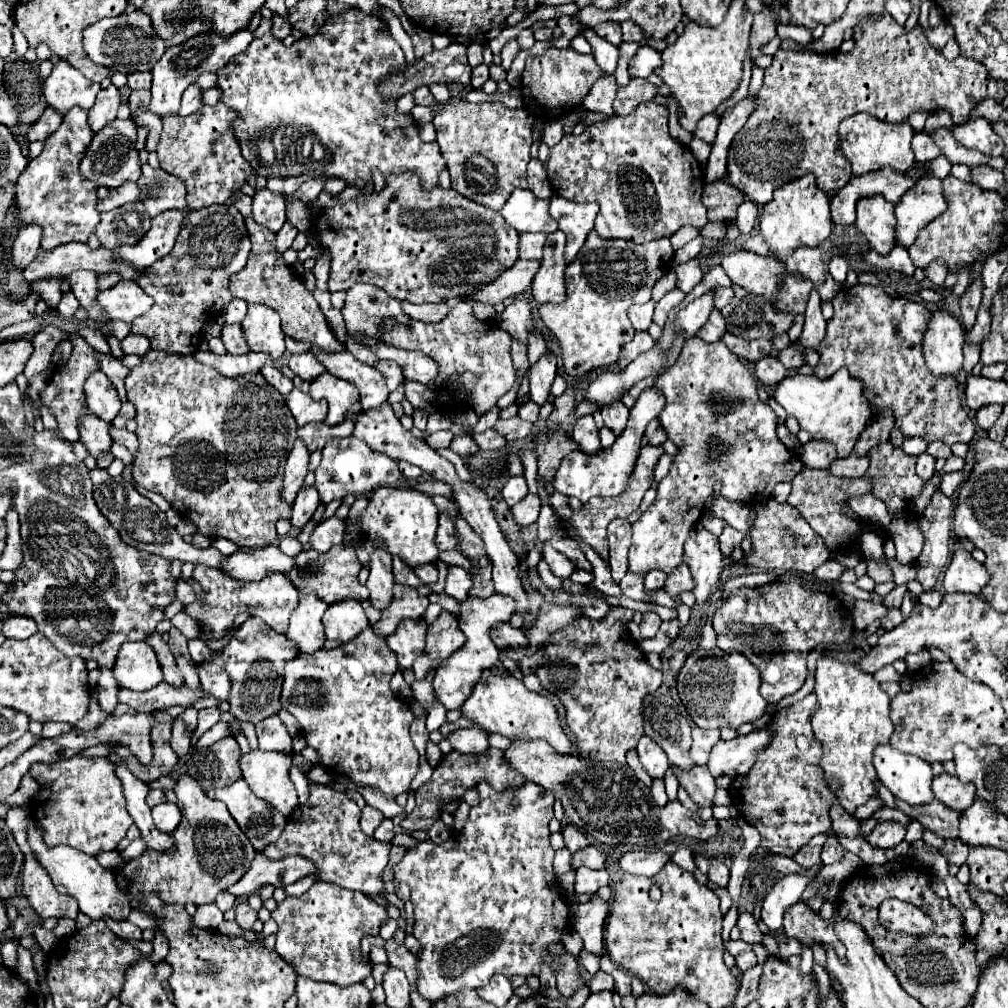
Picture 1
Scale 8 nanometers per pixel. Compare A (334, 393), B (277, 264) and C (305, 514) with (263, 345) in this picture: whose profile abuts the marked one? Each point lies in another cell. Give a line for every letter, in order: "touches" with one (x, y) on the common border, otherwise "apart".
A: apart
B: touches (272, 310)
C: apart

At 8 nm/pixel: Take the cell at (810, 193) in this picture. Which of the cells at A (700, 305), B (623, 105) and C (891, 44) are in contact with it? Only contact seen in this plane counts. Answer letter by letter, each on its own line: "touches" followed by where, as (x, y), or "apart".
A: apart
B: apart
C: touches (796, 179)

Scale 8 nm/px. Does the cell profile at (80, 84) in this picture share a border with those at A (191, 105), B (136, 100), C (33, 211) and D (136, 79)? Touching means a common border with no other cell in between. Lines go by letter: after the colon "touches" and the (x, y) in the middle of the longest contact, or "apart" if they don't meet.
A: apart
B: apart
C: touches (74, 107)
D: apart

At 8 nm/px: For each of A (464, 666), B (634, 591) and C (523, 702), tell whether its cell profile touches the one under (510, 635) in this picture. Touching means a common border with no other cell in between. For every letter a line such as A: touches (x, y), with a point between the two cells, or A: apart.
A: touches (491, 634)
B: apart
C: apart

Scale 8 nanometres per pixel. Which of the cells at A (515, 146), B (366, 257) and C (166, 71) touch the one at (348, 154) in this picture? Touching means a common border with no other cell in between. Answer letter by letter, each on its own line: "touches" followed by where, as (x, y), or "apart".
A: touches (441, 154)
B: touches (418, 178)
C: touches (235, 55)

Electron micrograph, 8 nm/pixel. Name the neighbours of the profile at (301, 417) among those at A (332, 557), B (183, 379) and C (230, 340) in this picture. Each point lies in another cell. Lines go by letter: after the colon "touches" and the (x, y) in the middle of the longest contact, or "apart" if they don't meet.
A: apart
B: touches (291, 411)
C: apart

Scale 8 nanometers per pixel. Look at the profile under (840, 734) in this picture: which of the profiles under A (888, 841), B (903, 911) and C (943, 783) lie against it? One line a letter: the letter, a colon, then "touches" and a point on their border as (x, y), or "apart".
A: apart
B: apart
C: apart

